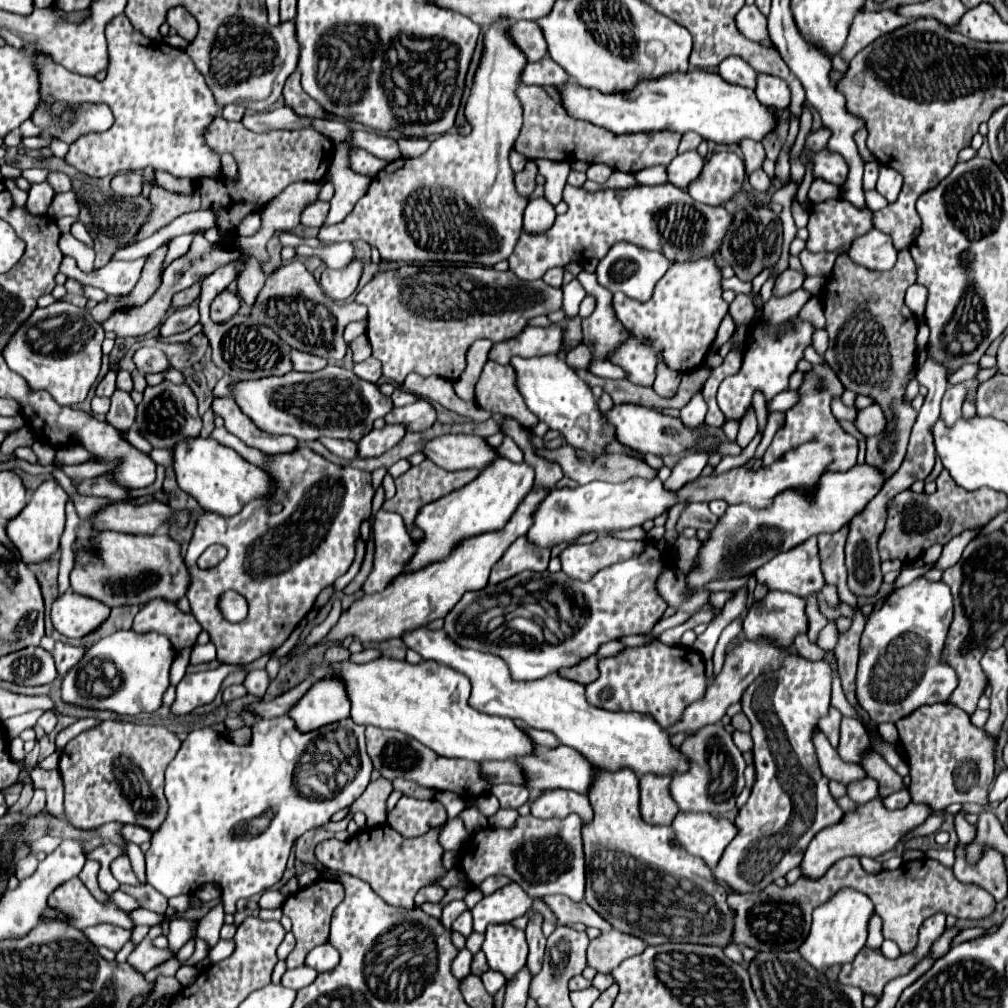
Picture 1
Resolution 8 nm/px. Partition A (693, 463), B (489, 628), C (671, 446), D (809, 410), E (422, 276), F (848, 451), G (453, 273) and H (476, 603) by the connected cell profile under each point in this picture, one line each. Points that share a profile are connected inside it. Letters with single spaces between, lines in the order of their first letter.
A
B H
C
D F
E G

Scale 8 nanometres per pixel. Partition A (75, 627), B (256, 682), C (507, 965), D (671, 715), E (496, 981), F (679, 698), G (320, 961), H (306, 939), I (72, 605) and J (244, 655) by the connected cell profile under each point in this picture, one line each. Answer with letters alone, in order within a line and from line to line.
A I
B
C
D F
E
G
H
J

